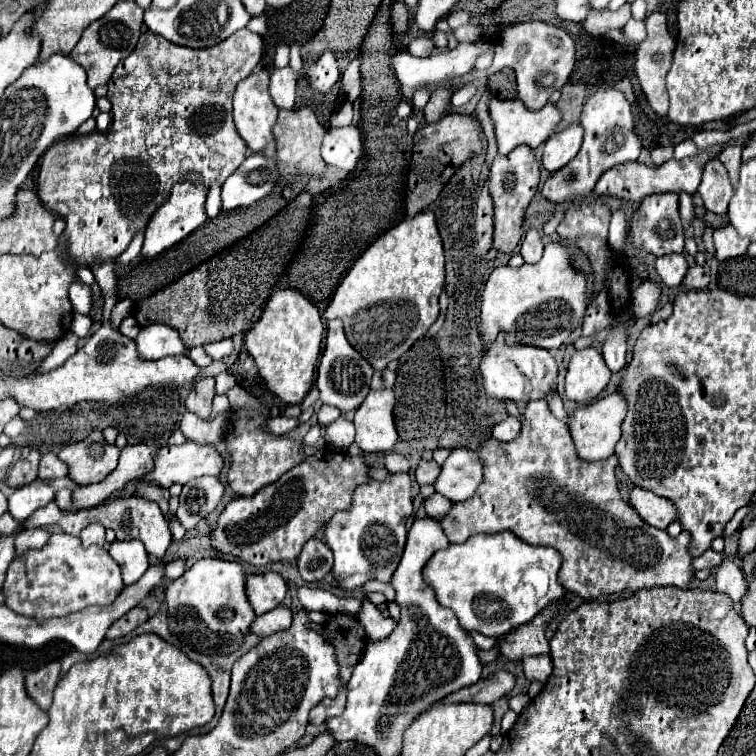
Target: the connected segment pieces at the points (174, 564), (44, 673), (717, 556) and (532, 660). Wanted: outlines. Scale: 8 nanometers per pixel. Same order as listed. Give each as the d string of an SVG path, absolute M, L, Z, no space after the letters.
M175 558L175 560L167 562L167 574L165 576L175 580L175 578L179 578L183 574L183 570L185 570L185 560L183 558Z
M51 662L41 666L39 670L31 670L25 674L25 686L29 696L37 700L43 710L49 710L53 704L53 692L61 678L61 662Z
M705 550L699 558L695 558L695 570L703 570L703 568L717 568L723 562L723 552L715 552L715 550Z
M549 654L527 656L527 658L523 660L523 672L525 672L525 678L527 678L529 682L539 680L541 684L545 684L547 678L551 676L551 672L553 672L551 656L549 656Z

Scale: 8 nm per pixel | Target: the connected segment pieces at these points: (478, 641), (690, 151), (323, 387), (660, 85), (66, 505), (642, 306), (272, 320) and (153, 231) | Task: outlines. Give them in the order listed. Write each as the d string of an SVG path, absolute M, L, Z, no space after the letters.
M472 631L468 632L474 643L483 650L490 650L497 645L499 638L484 636L481 633Z
M685 140L681 144L675 146L675 160L683 160L683 158L695 158L697 156L697 148L691 140Z
M329 320L327 322L327 338L325 338L325 350L319 360L317 368L317 388L321 392L321 402L339 408L341 412L349 412L359 408L359 404L369 394L369 382L373 376L373 368L367 364L367 360L353 350L353 346L345 340L343 324L341 320Z
M663 12L649 14L645 18L645 28L647 28L647 38L635 50L635 74L639 78L639 84L647 96L653 112L659 116L665 116L669 110L669 98L667 98L667 90L665 90L665 72L669 70L669 64L671 64L675 40L667 32L667 22L665 22Z
M59 490L57 494L55 494L55 500L57 500L57 504L59 504L59 508L61 510L71 510L71 508L75 508L73 506L73 492L71 490Z
M651 280L641 282L641 286L633 292L633 310L635 310L635 316L643 318L643 316L653 314L657 310L659 294L661 294L661 288L655 282L651 282Z
M285 288L269 298L261 320L245 336L245 346L255 360L259 374L265 378L269 390L285 404L301 404L303 396L313 386L323 332L325 326L321 312L309 302L309 298L299 290Z
M177 184L177 188L173 188L169 200L159 208L157 216L153 216L153 220L147 224L141 258L143 260L153 260L161 252L169 250L171 246L179 244L181 240L185 240L193 230L197 230L207 220L205 198L207 198L207 188L193 186L193 184Z

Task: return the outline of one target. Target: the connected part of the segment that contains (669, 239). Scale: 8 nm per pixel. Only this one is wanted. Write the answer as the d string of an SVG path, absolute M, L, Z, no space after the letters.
M649 196L641 202L631 222L631 240L635 248L655 256L683 252L683 224L679 218L679 196Z

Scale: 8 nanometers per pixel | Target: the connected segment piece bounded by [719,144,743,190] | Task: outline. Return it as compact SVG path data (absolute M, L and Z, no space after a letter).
M729 144L728 147L723 149L719 156L721 162L725 164L727 172L729 172L729 180L731 180L731 184L733 184L733 190L735 190L737 184L739 184L739 168L741 168L742 150L741 146Z

